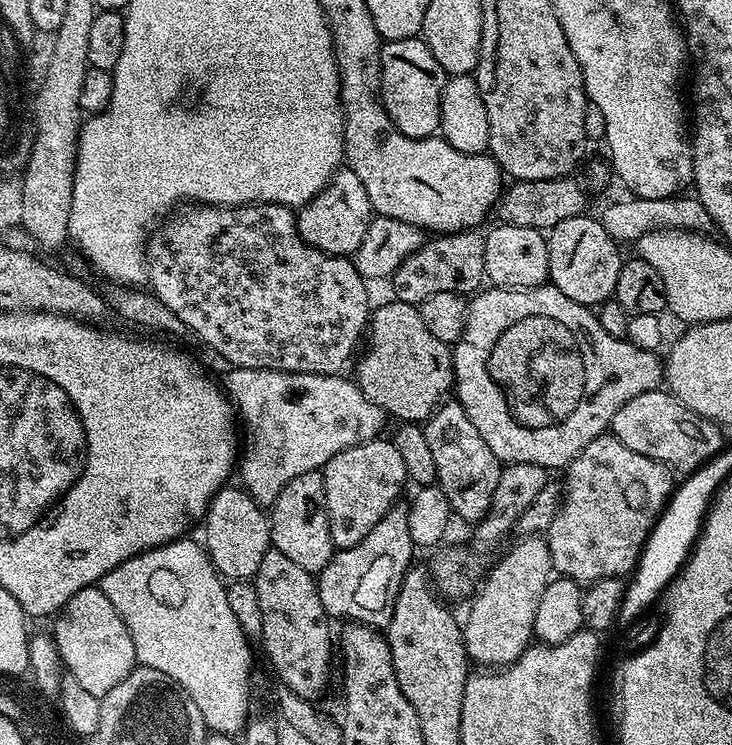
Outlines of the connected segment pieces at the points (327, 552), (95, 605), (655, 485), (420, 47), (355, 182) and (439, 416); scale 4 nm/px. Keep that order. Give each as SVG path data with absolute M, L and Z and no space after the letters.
M323 471L298 474L278 494L270 506L272 548L286 554L302 570L320 573L330 562L334 545L330 538L330 518L326 514L326 486Z
M98 586L83 588L66 602L54 617L56 632L54 639L60 655L60 663L90 694L105 696L126 674L137 667L134 642L130 638L130 630L126 630L126 622L114 610L114 602L106 598L106 594Z
M613 434L594 438L574 458L566 469L568 484L554 522L550 522L546 539L553 569L559 575L576 581L581 586L589 586L600 579L624 578L635 569L640 560L640 552L647 542L648 535L659 519L660 513L667 506L674 491L673 473L661 461L648 458L630 450Z
M422 38L389 40L380 49L380 96L393 125L414 139L435 137L440 131L440 103L446 73Z
M341 166L332 173L324 189L296 212L296 229L310 246L331 256L351 257L358 246L362 246L362 238L366 238L373 215L370 197L361 179L351 168Z
M452 398L440 405L422 427L430 450L434 450L436 484L448 499L451 511L464 520L481 520L490 510L494 490L498 490L498 478L502 461L486 446L482 434L474 427L474 422L466 414L459 400Z

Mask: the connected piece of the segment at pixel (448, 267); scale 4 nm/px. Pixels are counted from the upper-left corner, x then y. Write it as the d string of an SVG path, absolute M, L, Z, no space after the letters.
M479 231L440 234L425 242L417 252L410 254L410 258L402 262L402 266L398 266L398 270L390 278L391 295L407 304L419 306L434 294L451 291L459 294L472 294L485 283L485 266L486 246L483 235Z

